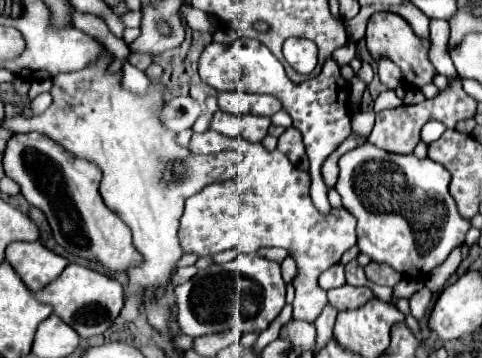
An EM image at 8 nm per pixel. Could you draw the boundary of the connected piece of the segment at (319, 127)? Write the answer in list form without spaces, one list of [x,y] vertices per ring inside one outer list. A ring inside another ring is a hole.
[[[236,39],[232,45],[210,43],[198,61],[198,73],[204,83],[218,91],[244,91],[258,95],[272,95],[280,99],[282,109],[292,117],[294,127],[302,133],[306,155],[310,159],[310,199],[320,213],[330,213],[328,187],[322,181],[322,161],[350,135],[350,111],[348,111],[348,85],[340,77],[340,67],[328,59],[318,77],[302,83],[292,83],[282,63],[264,47],[258,39]]]

